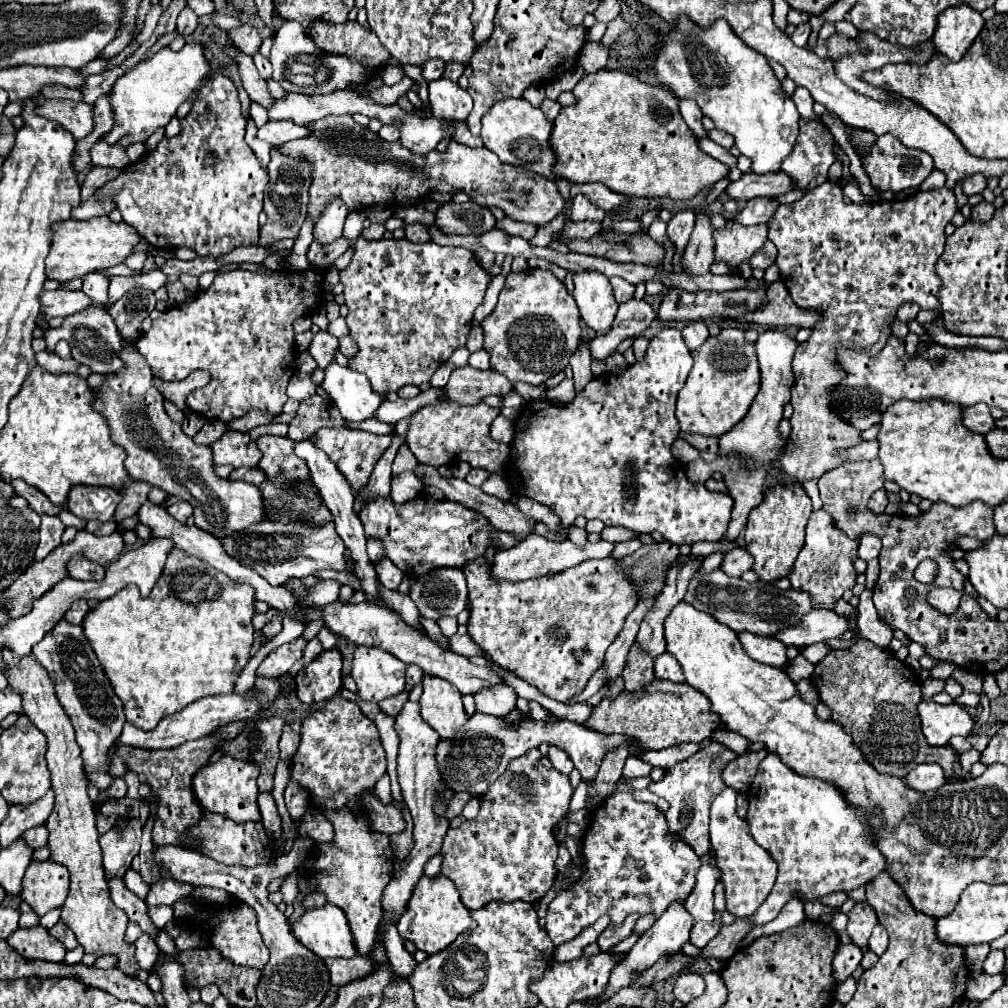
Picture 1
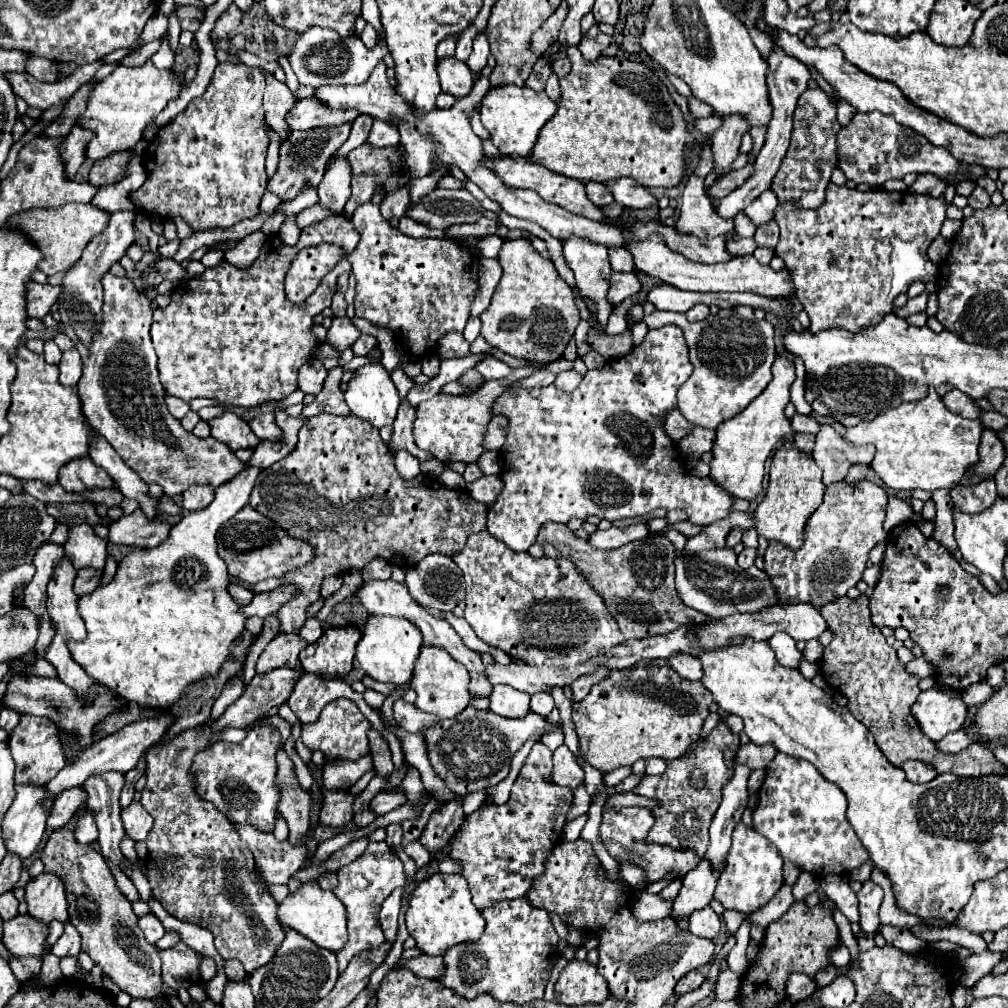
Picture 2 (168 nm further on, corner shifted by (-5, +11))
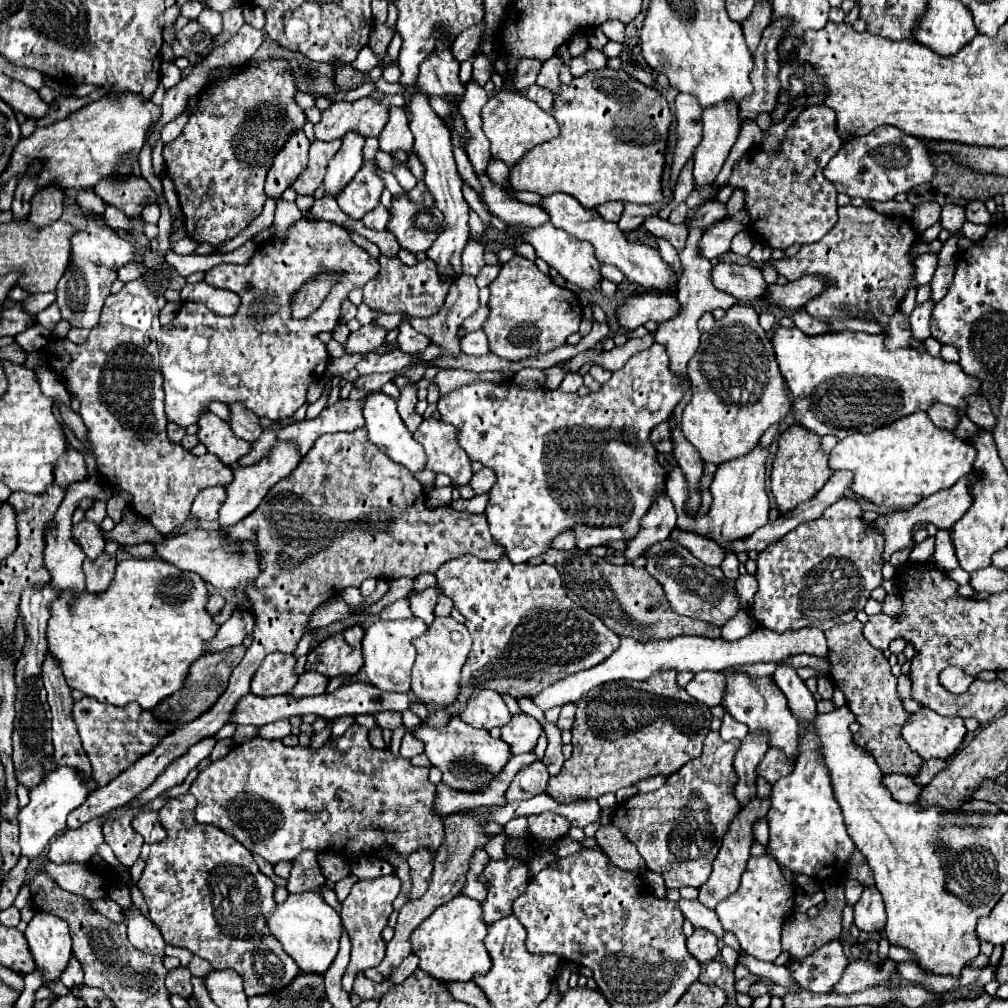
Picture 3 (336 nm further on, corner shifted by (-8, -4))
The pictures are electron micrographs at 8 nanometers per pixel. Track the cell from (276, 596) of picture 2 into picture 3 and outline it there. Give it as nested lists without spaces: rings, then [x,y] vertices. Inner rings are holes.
[[[235,609],[233,615],[229,617],[229,621],[225,621],[215,639],[211,643],[207,643],[207,653],[219,653],[227,647],[235,647],[235,645],[241,645],[243,639],[245,639],[245,633],[251,635],[253,633],[253,627],[255,627],[255,619],[249,611],[241,611],[241,609]]]

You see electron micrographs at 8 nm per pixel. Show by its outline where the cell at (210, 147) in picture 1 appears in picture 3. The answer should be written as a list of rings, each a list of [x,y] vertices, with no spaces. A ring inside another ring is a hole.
[[[265,59],[241,65],[233,75],[207,85],[199,93],[197,107],[189,115],[181,135],[163,147],[165,165],[175,183],[185,215],[185,229],[193,241],[221,245],[243,231],[251,219],[263,211],[267,199],[263,191],[265,175],[283,143],[293,131],[303,129],[307,121],[303,109],[295,103],[295,93],[297,83],[285,59]]]

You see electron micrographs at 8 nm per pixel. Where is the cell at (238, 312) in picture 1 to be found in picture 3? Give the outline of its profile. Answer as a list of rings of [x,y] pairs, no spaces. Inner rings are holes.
[[[305,217],[289,227],[283,241],[269,239],[261,243],[247,265],[217,265],[205,271],[207,285],[237,293],[241,305],[235,315],[221,317],[209,311],[203,303],[183,303],[171,327],[161,327],[157,345],[161,357],[167,421],[177,423],[179,427],[197,423],[201,411],[207,409],[209,401],[221,401],[227,405],[241,401],[257,417],[265,417],[271,421],[291,417],[305,403],[307,387],[323,377],[329,363],[327,347],[323,341],[317,339],[317,335],[321,331],[335,329],[341,313],[341,303],[355,287],[363,287],[367,281],[375,279],[377,273],[379,261],[373,259],[363,247],[355,245],[345,229],[329,221],[311,221]],[[323,271],[341,273],[341,277],[331,287],[331,293],[325,297],[317,311],[313,311],[307,319],[293,319],[291,301],[295,293]]]

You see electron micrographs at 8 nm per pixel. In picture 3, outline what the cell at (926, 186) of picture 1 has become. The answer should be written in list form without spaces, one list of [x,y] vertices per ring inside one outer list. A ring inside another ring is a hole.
[[[921,203],[921,205],[917,205],[917,209],[913,213],[915,231],[919,231],[919,235],[921,235],[927,227],[931,227],[939,221],[939,215],[941,215],[939,203]]]

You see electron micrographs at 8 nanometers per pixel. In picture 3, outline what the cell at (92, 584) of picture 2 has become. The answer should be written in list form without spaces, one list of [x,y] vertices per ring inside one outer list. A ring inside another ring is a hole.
[[[107,553],[99,555],[99,559],[95,559],[95,561],[85,559],[83,561],[83,573],[87,577],[87,581],[85,581],[87,591],[89,593],[105,591],[111,585],[111,581],[113,581],[115,565],[117,565],[117,559],[109,557]]]

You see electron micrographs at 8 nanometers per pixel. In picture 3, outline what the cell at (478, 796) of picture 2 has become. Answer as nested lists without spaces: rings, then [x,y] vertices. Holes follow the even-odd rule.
[[[535,761],[523,767],[514,777],[509,791],[507,791],[507,802],[511,803],[517,799],[530,799],[533,795],[538,795],[545,791],[547,787],[547,767],[541,761]]]

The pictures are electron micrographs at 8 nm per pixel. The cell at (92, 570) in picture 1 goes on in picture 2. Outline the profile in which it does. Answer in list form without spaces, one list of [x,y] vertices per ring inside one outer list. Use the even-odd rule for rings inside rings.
[[[78,524],[70,528],[70,536],[64,544],[66,556],[72,562],[72,566],[80,568],[98,568],[104,570],[106,566],[106,542],[94,534],[92,526]]]

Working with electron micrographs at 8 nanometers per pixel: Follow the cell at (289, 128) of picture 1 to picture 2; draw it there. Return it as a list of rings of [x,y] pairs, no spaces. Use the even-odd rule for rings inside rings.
[[[304,98],[294,104],[292,112],[288,112],[288,124],[292,130],[312,130],[354,122],[356,116],[356,110],[332,110],[322,106],[316,98]]]

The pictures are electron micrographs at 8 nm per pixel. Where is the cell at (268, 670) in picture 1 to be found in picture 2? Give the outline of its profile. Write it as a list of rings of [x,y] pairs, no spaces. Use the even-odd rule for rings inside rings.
[[[278,634],[256,662],[256,672],[264,674],[274,668],[294,668],[298,664],[298,654],[308,644],[298,634]]]

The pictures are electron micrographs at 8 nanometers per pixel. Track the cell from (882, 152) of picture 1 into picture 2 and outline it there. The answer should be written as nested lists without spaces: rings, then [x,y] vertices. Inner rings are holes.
[[[856,112],[850,124],[838,132],[838,166],[844,170],[848,180],[854,180],[856,184],[866,182],[870,186],[882,186],[886,180],[904,178],[912,172],[934,172],[940,178],[948,178],[962,170],[968,172],[970,180],[978,180],[986,174],[986,168],[980,168],[978,164],[962,166],[962,162],[958,162],[946,148],[932,146],[924,136],[906,126],[900,126],[894,116],[886,116],[882,112]]]

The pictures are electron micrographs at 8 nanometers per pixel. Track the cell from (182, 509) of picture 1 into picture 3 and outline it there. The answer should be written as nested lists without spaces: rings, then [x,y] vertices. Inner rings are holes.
[[[211,487],[211,489],[203,489],[195,503],[193,503],[193,517],[201,519],[201,521],[217,521],[217,513],[219,513],[219,507],[223,505],[223,499],[227,497],[225,493],[225,487]]]

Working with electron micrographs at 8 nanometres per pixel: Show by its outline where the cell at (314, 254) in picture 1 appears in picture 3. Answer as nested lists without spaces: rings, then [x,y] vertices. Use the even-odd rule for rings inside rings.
[[[375,137],[365,139],[363,147],[363,167],[351,179],[351,183],[337,195],[337,203],[343,213],[351,219],[361,219],[373,207],[379,205],[381,191],[385,189],[381,177],[375,173],[375,153],[379,151],[379,141]]]

